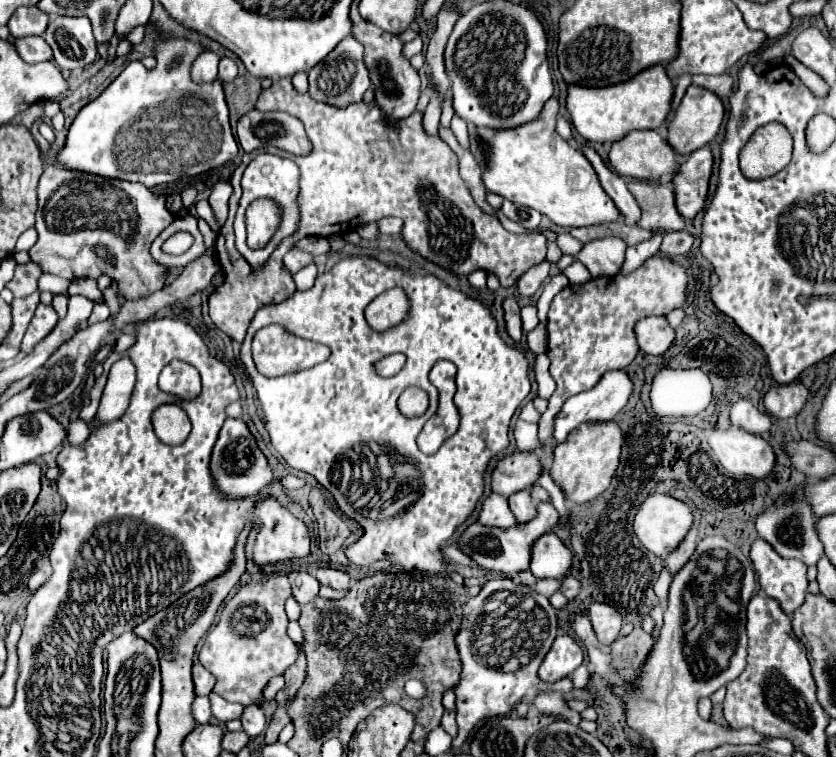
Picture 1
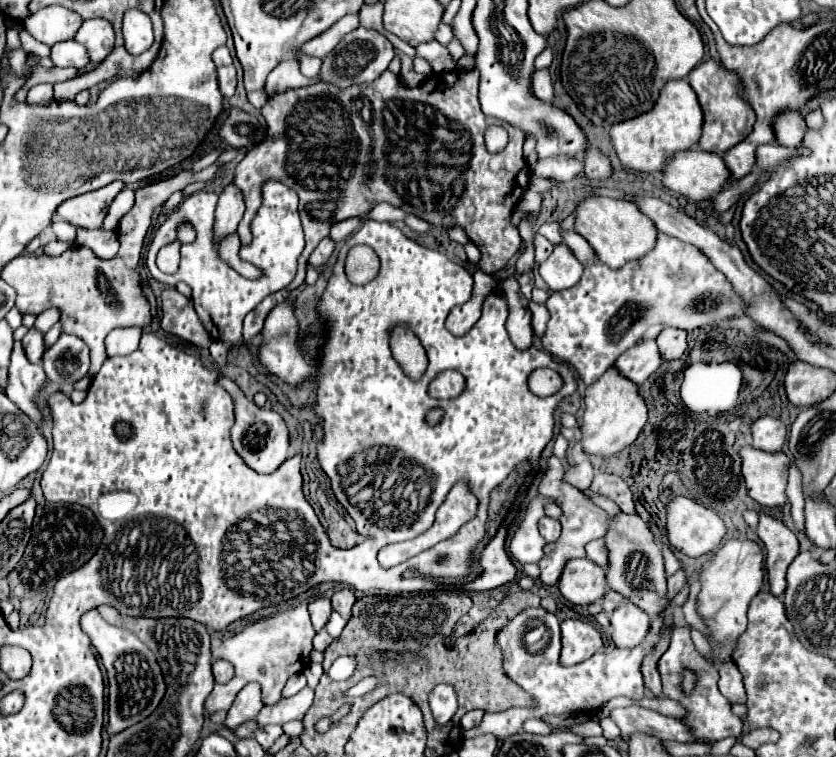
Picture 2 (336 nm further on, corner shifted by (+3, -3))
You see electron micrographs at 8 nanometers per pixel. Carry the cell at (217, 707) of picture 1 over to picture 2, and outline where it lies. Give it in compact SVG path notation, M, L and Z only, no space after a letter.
M305 686L301 692L297 692L291 698L283 698L273 706L263 706L257 716L257 722L261 726L267 726L267 724L283 726L285 722L291 722L291 720L303 720L311 702L313 702L313 690Z

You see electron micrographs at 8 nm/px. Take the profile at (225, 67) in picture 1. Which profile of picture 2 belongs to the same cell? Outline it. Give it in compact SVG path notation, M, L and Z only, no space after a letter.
M233 66L219 68L219 90L221 90L221 94L227 96L227 98L231 98L235 94L235 86L237 86L235 68Z

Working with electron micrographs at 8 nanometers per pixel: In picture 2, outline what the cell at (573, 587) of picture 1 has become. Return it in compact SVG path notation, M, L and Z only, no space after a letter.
M609 590L607 594L605 594L605 598L603 598L603 608L605 608L605 614L611 614L621 602L623 602L625 598L619 594L619 592L613 592L613 590Z

